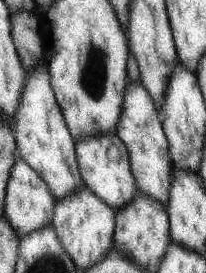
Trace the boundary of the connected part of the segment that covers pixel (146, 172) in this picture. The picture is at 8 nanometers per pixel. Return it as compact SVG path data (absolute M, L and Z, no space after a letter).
M138 79L128 81L123 89L123 100L115 125L115 136L127 149L129 170L138 191L165 206L172 163L160 125L159 112Z

